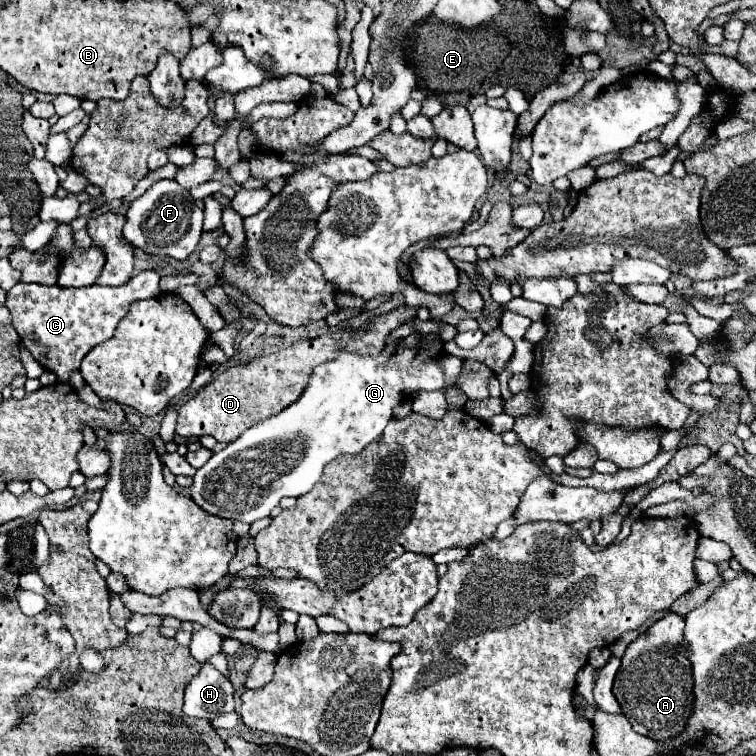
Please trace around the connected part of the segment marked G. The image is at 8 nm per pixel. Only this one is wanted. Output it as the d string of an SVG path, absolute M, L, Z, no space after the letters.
M419 335L415 345L405 345L403 337L387 343L379 355L341 353L337 359L315 367L303 395L281 413L267 417L247 429L239 439L215 453L193 477L191 499L207 513L219 515L231 521L253 523L269 517L271 509L279 505L283 497L301 497L319 481L323 467L343 453L359 453L371 441L383 435L383 429L393 419L393 407L407 401L417 391L439 391L447 385L457 385L467 369L461 369L453 383L447 383L441 361L445 359L443 339L439 335Z

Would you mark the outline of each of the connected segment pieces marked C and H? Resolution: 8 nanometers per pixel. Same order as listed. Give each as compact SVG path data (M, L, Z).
M143 271L135 277L131 277L131 281L127 281L121 287L99 287L99 285L91 285L91 287L59 287L59 285L27 285L27 283L19 283L15 285L9 293L7 293L7 301L5 307L9 309L11 317L13 317L13 327L17 329L23 345L33 353L33 357L49 371L53 371L59 381L69 381L69 375L73 369L79 369L83 357L99 343L111 339L117 323L127 315L129 305L133 301L141 301L141 299L153 299L157 297L159 291L159 273L155 271Z
M203 663L201 671L185 689L183 711L189 717L213 721L221 713L233 711L233 685L211 663Z

